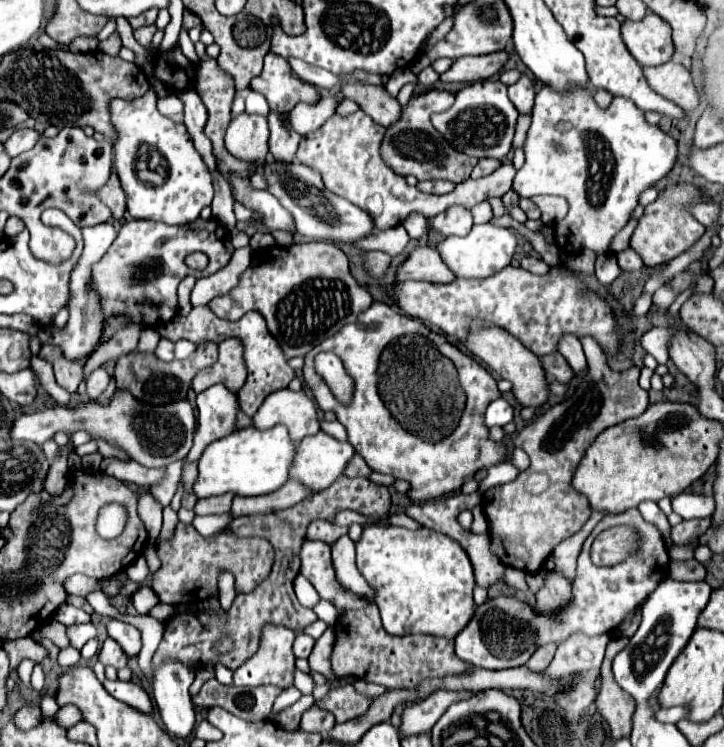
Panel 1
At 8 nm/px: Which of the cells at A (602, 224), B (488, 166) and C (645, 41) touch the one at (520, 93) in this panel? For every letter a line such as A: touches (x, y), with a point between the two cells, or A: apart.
A: touches (533, 102)
B: apart
C: apart

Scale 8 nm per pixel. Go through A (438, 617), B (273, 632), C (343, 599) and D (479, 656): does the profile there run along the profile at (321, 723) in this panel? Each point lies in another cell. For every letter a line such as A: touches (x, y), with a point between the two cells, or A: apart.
A: apart
B: apart
C: apart
D: apart

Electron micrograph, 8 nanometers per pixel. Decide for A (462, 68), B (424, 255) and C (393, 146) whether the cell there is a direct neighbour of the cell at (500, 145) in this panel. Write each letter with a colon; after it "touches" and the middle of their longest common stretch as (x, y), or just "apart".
A: touches (477, 81)
B: apart
C: touches (445, 137)

